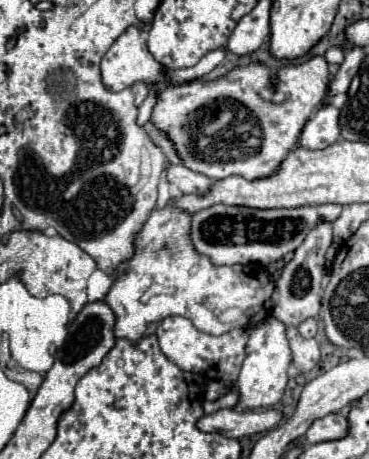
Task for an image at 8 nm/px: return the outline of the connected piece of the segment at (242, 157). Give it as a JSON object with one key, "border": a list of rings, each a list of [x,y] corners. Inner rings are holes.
{"border":[[[136,25],[128,27],[102,57],[102,83],[110,91],[122,91],[136,83],[146,83],[150,91],[156,91],[156,105],[152,111],[152,125],[162,131],[176,147],[182,165],[194,173],[202,173],[212,181],[226,179],[228,175],[240,175],[244,179],[260,179],[272,175],[288,151],[296,145],[304,123],[310,120],[326,95],[326,87],[330,83],[328,63],[324,57],[314,55],[302,63],[288,63],[276,71],[262,63],[250,63],[244,67],[234,67],[224,77],[214,81],[190,81],[182,85],[172,85],[162,69],[162,65],[150,55],[146,47],[146,39],[142,37]]]}

